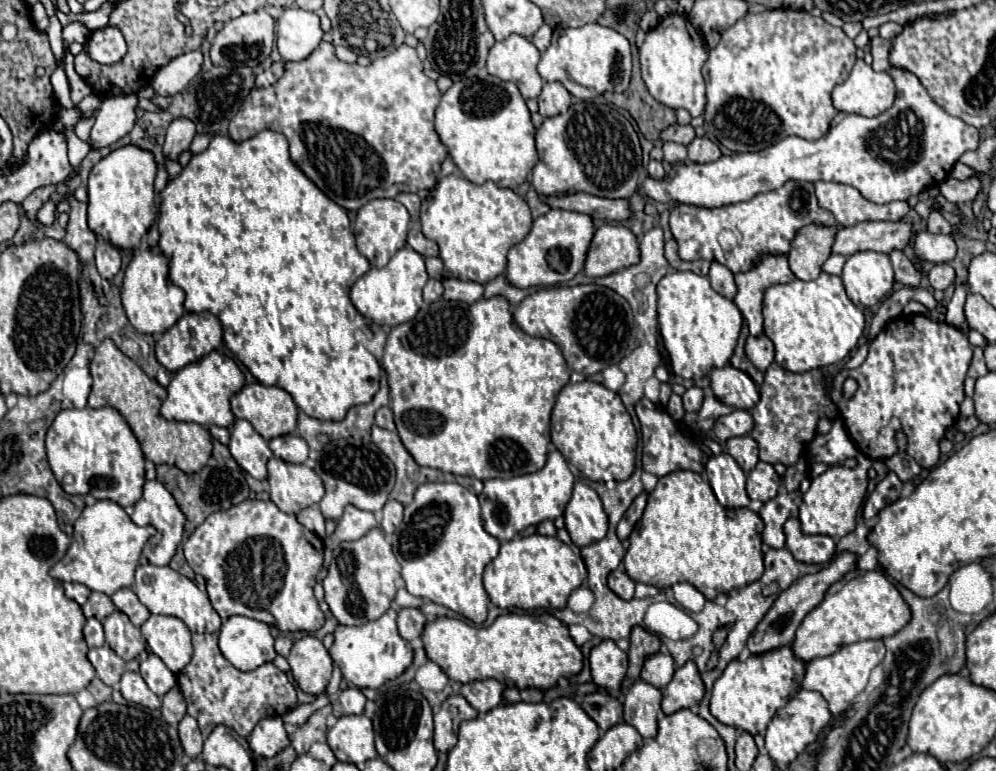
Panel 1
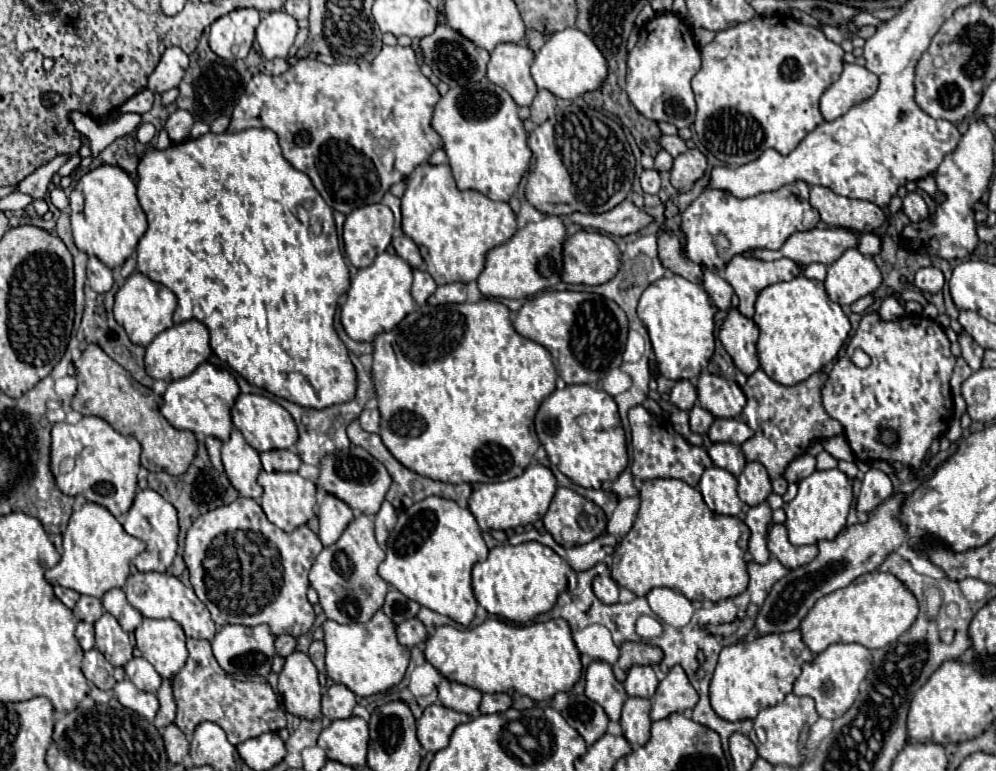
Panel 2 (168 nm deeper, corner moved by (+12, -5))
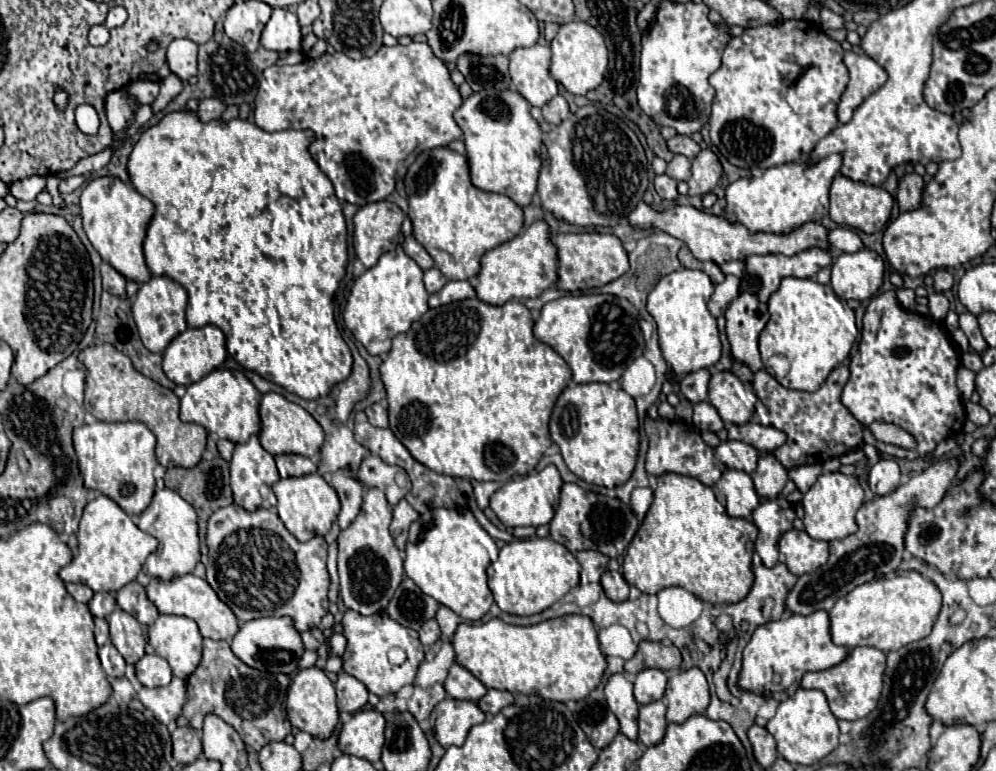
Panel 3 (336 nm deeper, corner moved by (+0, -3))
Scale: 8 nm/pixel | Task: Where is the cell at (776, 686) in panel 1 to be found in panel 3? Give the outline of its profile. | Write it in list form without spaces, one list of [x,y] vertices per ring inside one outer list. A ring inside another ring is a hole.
[[[815,611],[811,615],[789,615],[781,621],[771,621],[759,625],[751,635],[743,651],[743,667],[737,677],[737,687],[767,699],[785,701],[787,689],[801,685],[801,677],[807,671],[823,671],[847,657],[847,647],[837,647],[831,641],[829,633],[829,615],[827,611]]]

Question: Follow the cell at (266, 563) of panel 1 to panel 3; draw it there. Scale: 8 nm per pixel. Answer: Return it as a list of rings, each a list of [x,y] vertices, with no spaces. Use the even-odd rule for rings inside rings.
[[[229,505],[207,521],[207,547],[207,583],[241,623],[259,617],[291,617],[299,633],[321,625],[329,607],[327,541],[321,535],[299,543],[285,529],[277,511],[249,513]]]

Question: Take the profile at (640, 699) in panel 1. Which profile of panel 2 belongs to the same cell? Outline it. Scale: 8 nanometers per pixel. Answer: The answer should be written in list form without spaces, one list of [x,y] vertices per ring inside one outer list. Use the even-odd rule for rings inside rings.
[[[629,697],[623,705],[623,713],[621,713],[621,727],[623,727],[623,735],[625,739],[633,745],[633,747],[641,747],[649,741],[649,729],[651,729],[651,701],[649,699],[641,699],[641,697]]]

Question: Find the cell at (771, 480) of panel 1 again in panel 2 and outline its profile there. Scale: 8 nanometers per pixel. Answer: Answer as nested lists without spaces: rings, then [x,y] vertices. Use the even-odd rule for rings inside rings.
[[[747,463],[743,473],[737,477],[739,481],[739,497],[747,505],[763,503],[771,493],[771,479],[761,463]]]

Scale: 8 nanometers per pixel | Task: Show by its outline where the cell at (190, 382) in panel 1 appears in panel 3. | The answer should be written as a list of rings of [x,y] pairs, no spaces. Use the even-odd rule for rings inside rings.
[[[219,367],[187,387],[187,393],[181,397],[181,421],[197,423],[221,439],[245,443],[251,435],[259,433],[259,399],[261,393],[241,371]]]

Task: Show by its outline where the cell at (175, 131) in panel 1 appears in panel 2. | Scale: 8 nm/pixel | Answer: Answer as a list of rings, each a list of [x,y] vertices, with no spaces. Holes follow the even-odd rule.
[[[177,109],[177,111],[167,119],[167,123],[165,123],[165,129],[167,129],[167,133],[169,133],[169,139],[171,139],[171,141],[181,141],[181,139],[185,139],[185,137],[189,135],[193,123],[195,123],[193,113],[189,113],[189,111],[185,111],[185,109]]]

